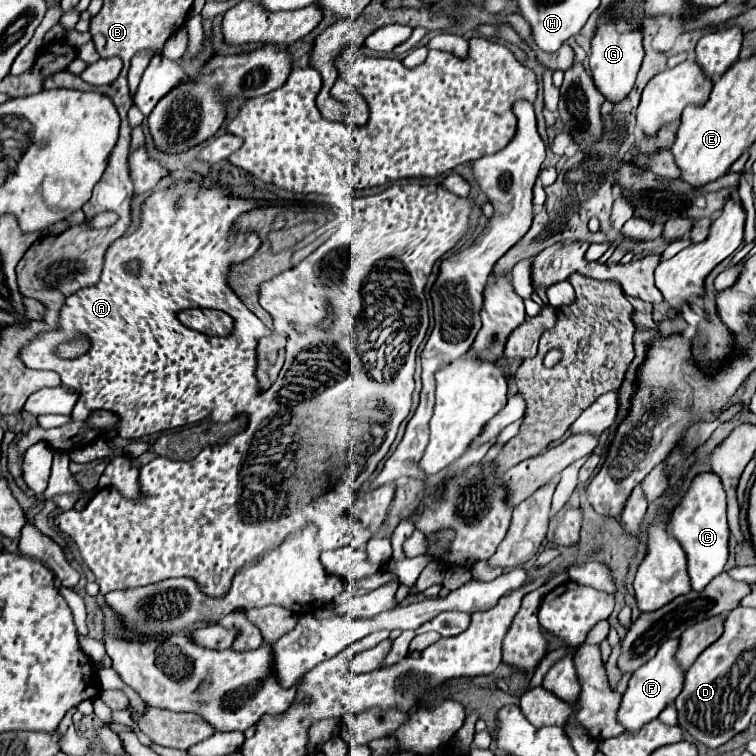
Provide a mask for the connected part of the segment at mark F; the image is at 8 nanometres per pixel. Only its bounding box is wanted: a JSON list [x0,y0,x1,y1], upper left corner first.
[617,639,683,733]

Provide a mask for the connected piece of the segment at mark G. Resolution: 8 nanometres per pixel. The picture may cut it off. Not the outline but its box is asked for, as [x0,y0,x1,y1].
[589,19,643,103]

